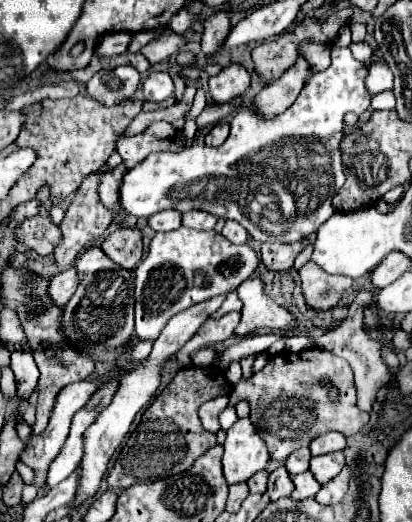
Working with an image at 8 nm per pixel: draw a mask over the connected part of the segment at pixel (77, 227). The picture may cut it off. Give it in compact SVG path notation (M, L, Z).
M102 166L98 172L86 176L86 180L80 184L80 188L76 190L70 206L68 206L68 212L66 212L66 218L62 222L62 232L64 232L64 240L62 244L54 251L56 264L60 268L68 268L76 262L76 258L82 254L82 250L86 250L94 240L98 240L100 236L104 236L108 232L108 226L112 224L112 214L106 210L106 206L100 202L100 196L98 196L98 186L100 186L100 178L102 174L110 172L110 166Z

